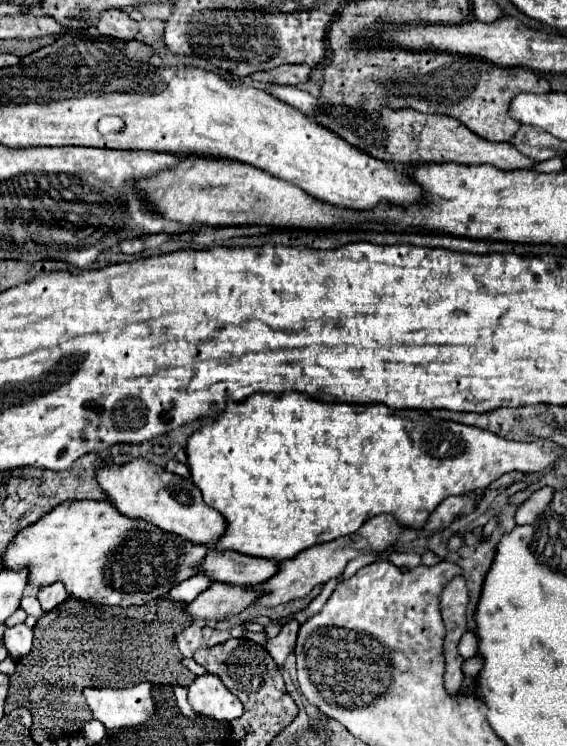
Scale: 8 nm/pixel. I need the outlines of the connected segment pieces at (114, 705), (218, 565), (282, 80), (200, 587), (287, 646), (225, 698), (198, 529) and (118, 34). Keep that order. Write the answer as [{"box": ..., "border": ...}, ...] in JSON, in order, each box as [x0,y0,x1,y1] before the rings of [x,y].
[{"box":[84,682,156,730],"border":[[[146,682],[132,688],[84,688],[84,698],[96,720],[108,730],[120,730],[140,726],[156,714],[152,688]]]},{"box":[196,550,278,586],"border":[[[208,550],[202,564],[196,568],[196,574],[206,574],[212,582],[252,586],[268,580],[278,570],[278,562],[246,556],[240,552]]]},{"box":[250,64,310,86],"border":[[[284,64],[284,66],[278,66],[274,70],[268,70],[268,72],[256,72],[250,78],[258,80],[258,82],[266,82],[266,84],[292,84],[292,86],[296,86],[300,82],[306,82],[308,76],[310,76],[308,66]]]},{"box":[168,576,210,602],"border":[[[192,576],[184,582],[180,582],[180,586],[174,586],[172,592],[168,592],[168,600],[176,600],[176,602],[192,602],[200,592],[204,592],[210,586],[210,580],[204,576]]]},{"box":[266,618,300,666],"border":[[[292,618],[290,622],[286,622],[282,626],[282,630],[280,630],[280,634],[276,638],[268,638],[266,650],[272,654],[272,658],[276,660],[278,666],[284,666],[284,662],[288,660],[288,656],[294,652],[298,628],[300,628],[300,624]]]},{"box":[188,674,242,722],"border":[[[216,674],[198,676],[188,686],[188,702],[190,706],[208,718],[232,722],[242,716],[242,702],[218,680]]]},{"box":[96,458,226,546],"border":[[[136,458],[130,464],[118,468],[102,468],[96,476],[100,488],[108,492],[110,502],[114,502],[114,506],[130,518],[142,518],[160,530],[176,534],[192,544],[212,546],[226,532],[224,516],[202,500],[202,492],[194,488],[196,484],[190,478],[162,470],[144,458]]]},{"box":[96,10,138,40],"border":[[[112,10],[112,12],[104,12],[104,16],[100,16],[96,30],[104,36],[110,36],[110,38],[132,40],[132,38],[136,38],[138,26],[126,12]]]}]

